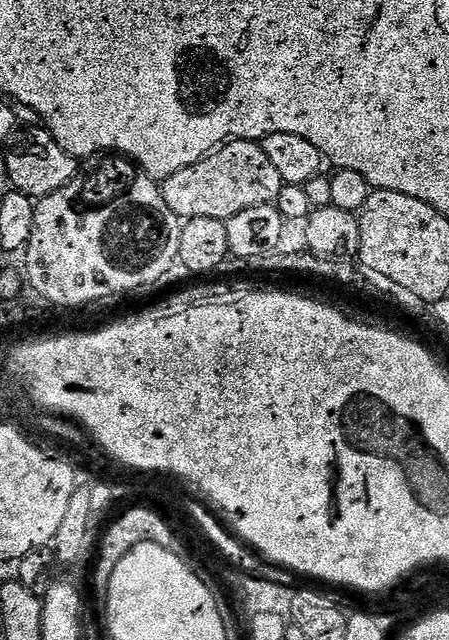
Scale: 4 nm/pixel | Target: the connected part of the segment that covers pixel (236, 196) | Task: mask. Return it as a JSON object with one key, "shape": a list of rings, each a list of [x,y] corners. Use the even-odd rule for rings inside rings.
{"shape":[[[235,140],[219,146],[215,153],[207,154],[196,164],[176,172],[176,176],[168,176],[161,183],[161,188],[168,208],[172,208],[179,218],[212,216],[225,220],[236,216],[236,212],[244,212],[244,208],[277,203],[284,184],[272,160],[264,156],[261,144]]]}

